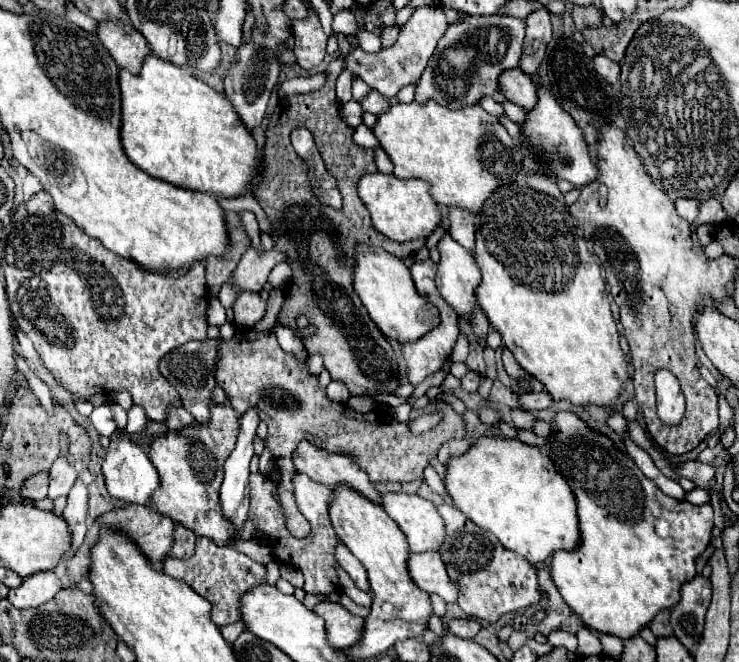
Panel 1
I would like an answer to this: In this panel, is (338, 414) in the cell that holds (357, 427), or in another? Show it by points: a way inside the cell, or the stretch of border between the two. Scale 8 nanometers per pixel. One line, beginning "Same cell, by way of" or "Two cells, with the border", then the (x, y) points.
Same cell, by way of (348, 422)

